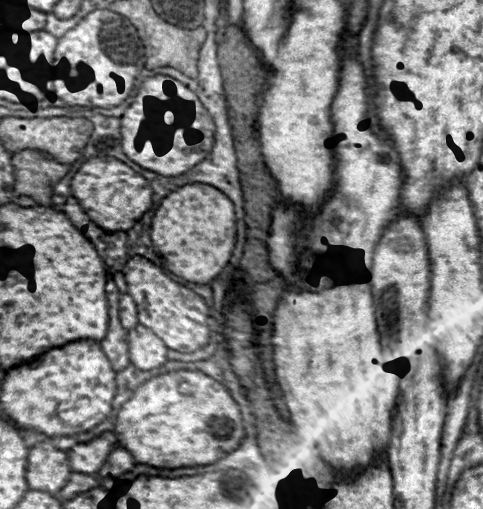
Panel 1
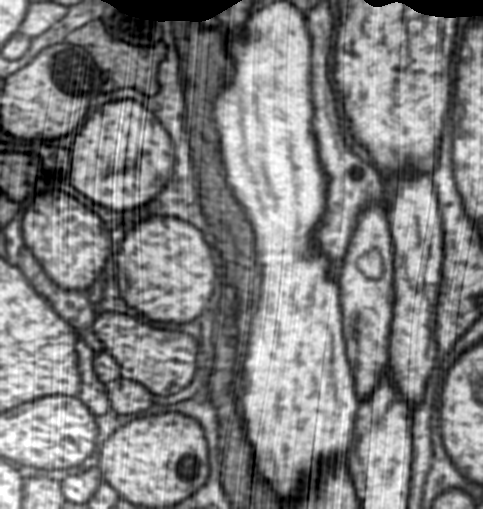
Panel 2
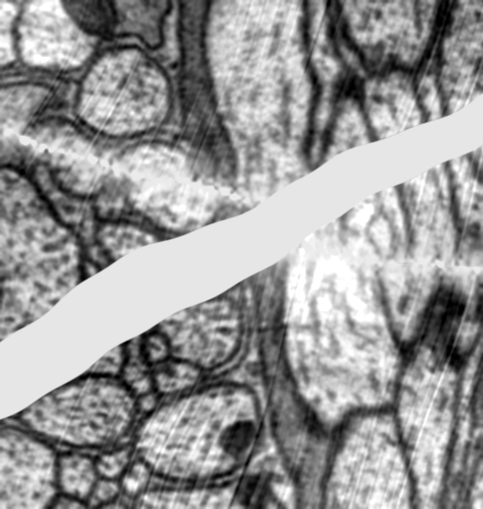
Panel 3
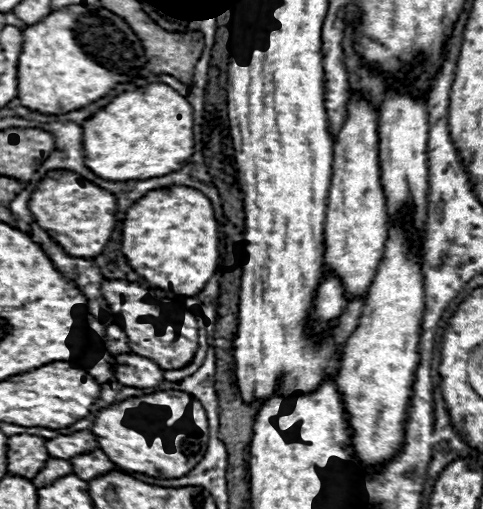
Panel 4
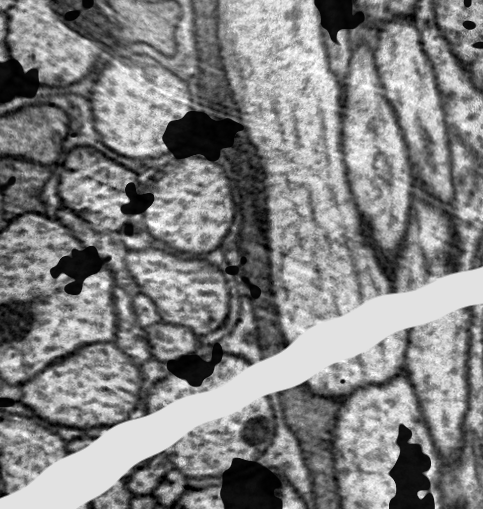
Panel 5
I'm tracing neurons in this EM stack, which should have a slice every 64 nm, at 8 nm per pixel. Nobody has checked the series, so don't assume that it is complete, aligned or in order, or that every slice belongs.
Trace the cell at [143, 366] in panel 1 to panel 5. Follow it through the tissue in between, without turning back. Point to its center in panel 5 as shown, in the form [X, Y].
[169, 343]

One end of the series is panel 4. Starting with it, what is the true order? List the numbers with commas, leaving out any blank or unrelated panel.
4, 5, 3, 2, 1

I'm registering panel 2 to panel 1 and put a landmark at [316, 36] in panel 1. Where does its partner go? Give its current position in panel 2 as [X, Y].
[283, 63]

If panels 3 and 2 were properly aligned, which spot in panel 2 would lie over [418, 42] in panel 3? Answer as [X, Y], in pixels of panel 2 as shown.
[428, 117]

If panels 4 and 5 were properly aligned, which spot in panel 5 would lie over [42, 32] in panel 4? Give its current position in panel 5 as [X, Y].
[28, 8]

